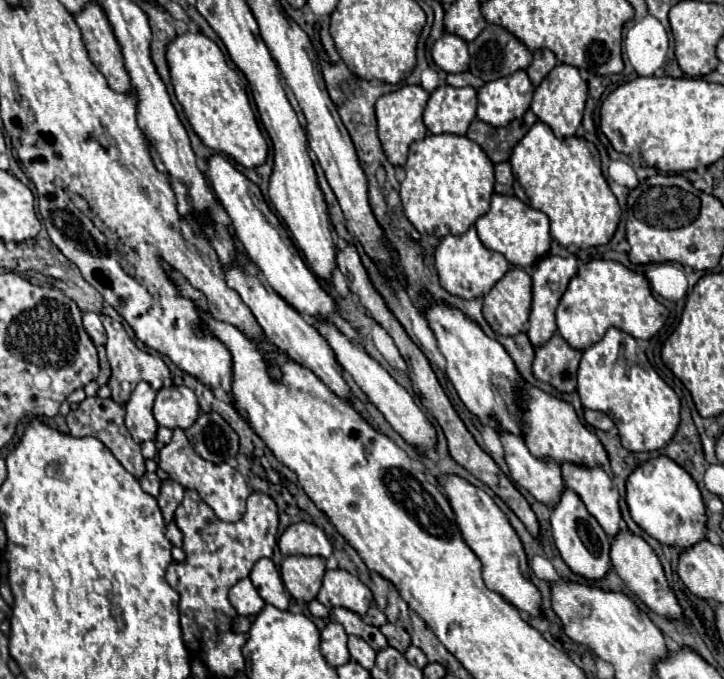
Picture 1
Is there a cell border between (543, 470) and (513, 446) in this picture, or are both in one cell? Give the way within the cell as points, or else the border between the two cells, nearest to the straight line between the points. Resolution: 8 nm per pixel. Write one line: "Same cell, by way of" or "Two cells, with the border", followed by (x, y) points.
Same cell, by way of (528, 460)

